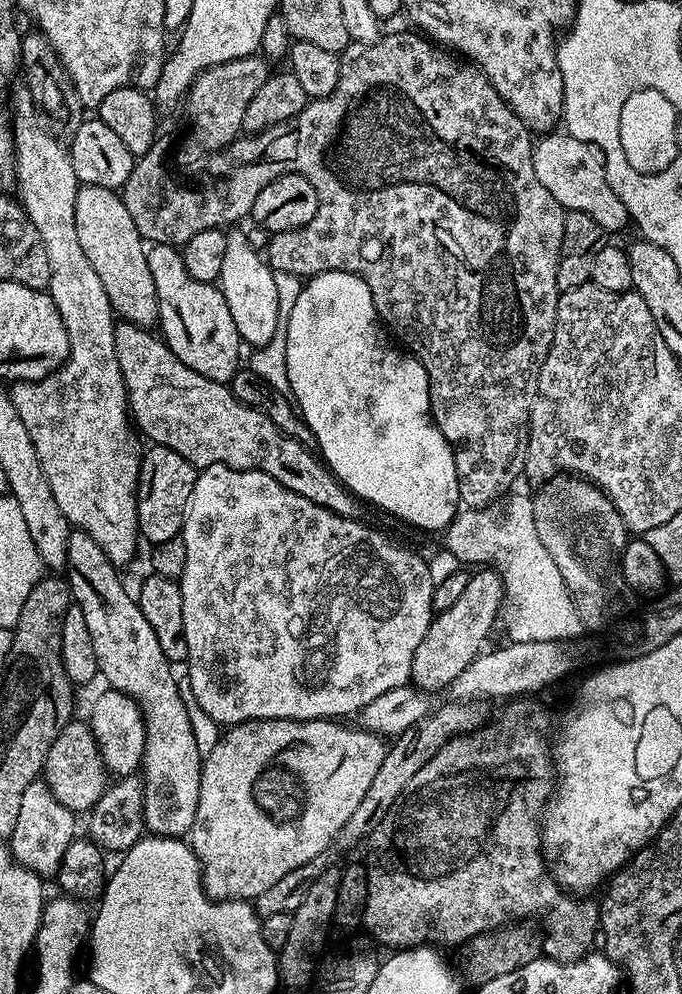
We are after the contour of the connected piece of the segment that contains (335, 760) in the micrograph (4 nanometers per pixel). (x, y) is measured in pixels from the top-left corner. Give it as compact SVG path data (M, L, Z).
M336 718L327 720L248 720L245 724L231 725L221 735L219 742L214 746L214 750L210 750L203 757L200 766L200 793L198 794L198 810L194 814L194 822L190 833L190 843L192 845L192 853L200 860L200 879L204 881L204 892L209 898L217 900L246 900L249 902L255 901L256 897L260 896L270 886L274 886L274 882L280 881L286 874L290 874L290 870L298 870L302 866L306 866L306 862L310 862L314 858L325 855L333 847L336 835L342 830L342 826L346 826L346 822L350 822L350 814L354 814L354 810L358 810L358 802L362 802L362 797L365 796L366 790L370 790L370 782L374 782L374 774L378 774L378 770L382 766L382 758L386 758L388 753L385 737L379 732L367 732L364 728L353 726L347 728L347 723L341 722Z

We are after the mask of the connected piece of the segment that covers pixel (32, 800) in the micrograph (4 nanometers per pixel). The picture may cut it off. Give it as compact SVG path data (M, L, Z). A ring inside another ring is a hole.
M37 778L30 782L30 786L26 786L26 791L22 794L22 806L18 806L18 822L14 822L10 837L13 858L41 878L55 877L66 846L70 846L77 835L76 820L77 813L58 802L58 798L54 798L50 786L43 779Z

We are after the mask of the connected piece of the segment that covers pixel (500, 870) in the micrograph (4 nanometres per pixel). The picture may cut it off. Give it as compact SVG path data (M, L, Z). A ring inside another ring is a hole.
M512 698L503 705L504 713L500 717L493 719L484 725L483 728L477 728L475 732L467 732L465 736L455 736L449 744L444 744L410 778L406 790L398 798L396 805L378 822L378 826L372 831L371 836L366 841L368 848L368 860L366 867L368 869L368 893L364 903L364 915L362 917L363 927L368 927L368 932L373 936L371 939L377 945L389 944L389 949L399 950L401 948L415 948L417 946L440 944L453 944L459 946L465 940L474 938L483 932L493 932L496 928L503 928L509 922L519 921L521 918L536 918L532 916L541 916L544 919L542 923L542 935L544 946L542 949L545 957L553 960L577 960L579 956L588 955L592 944L597 943L598 933L600 932L600 905L592 898L577 898L561 888L552 878L548 871L542 855L542 827L536 819L540 816L540 811L544 808L544 803L554 796L554 756L550 751L550 740L547 740L539 728L548 720L548 712L540 704L535 704L532 698Z

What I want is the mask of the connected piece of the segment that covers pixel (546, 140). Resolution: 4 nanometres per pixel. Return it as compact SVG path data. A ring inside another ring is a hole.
M544 134L535 141L532 149L532 161L534 162L534 174L538 174L538 182L542 182L542 186L546 186L546 190L550 194L554 194L556 201L565 210L590 214L590 218L594 218L594 222L598 222L598 226L602 226L605 233L620 232L624 227L629 227L630 217L626 206L622 206L622 198L618 198L618 194L614 194L614 190L610 190L610 182L606 178L604 169L604 156L601 154L600 148L567 134L556 135Z

